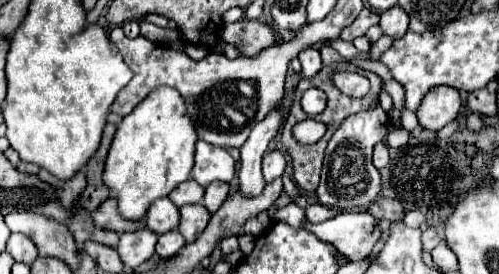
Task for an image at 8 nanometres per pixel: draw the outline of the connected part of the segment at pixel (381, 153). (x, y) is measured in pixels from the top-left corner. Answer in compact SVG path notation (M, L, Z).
M384 143L376 145L376 149L374 149L374 167L376 167L376 169L382 169L382 167L386 167L388 161L390 161L388 147L386 147Z

